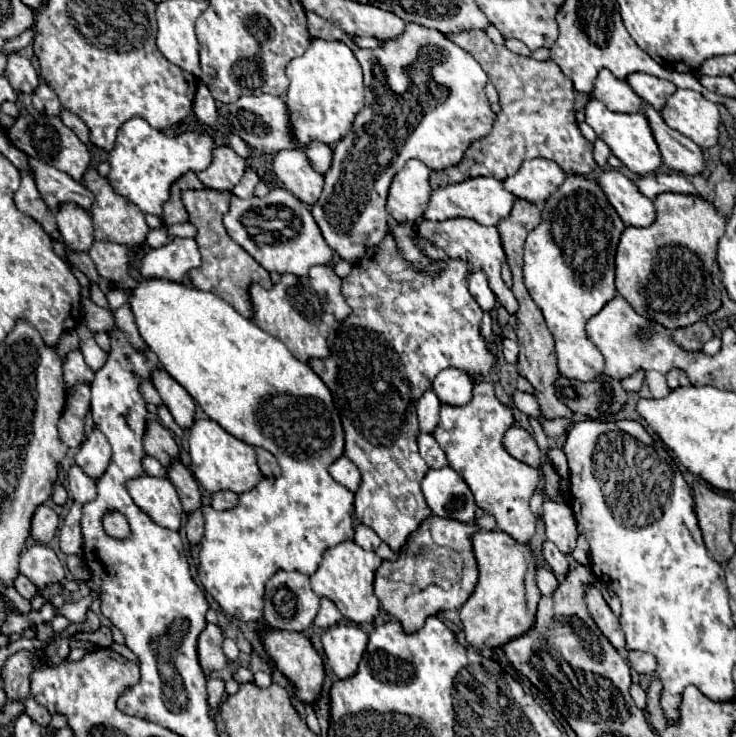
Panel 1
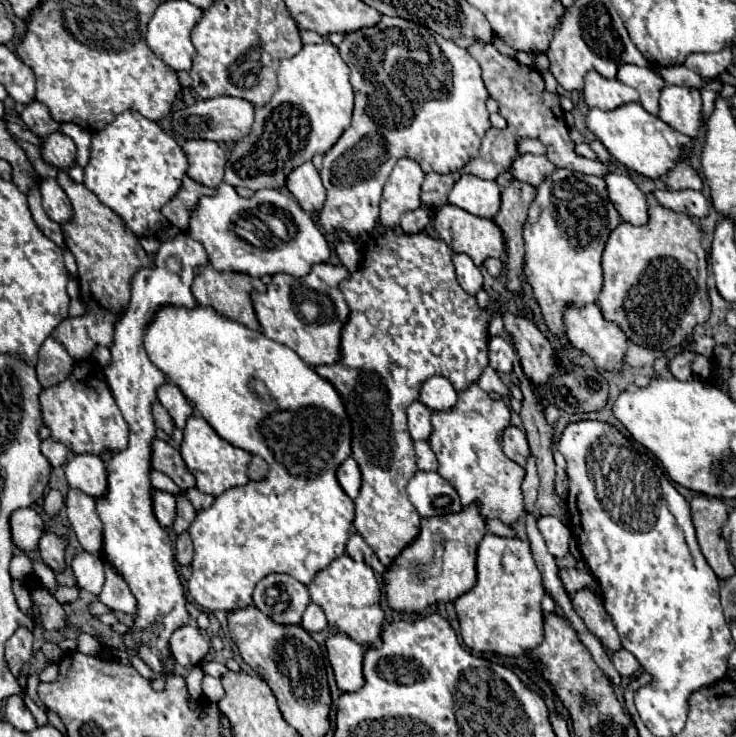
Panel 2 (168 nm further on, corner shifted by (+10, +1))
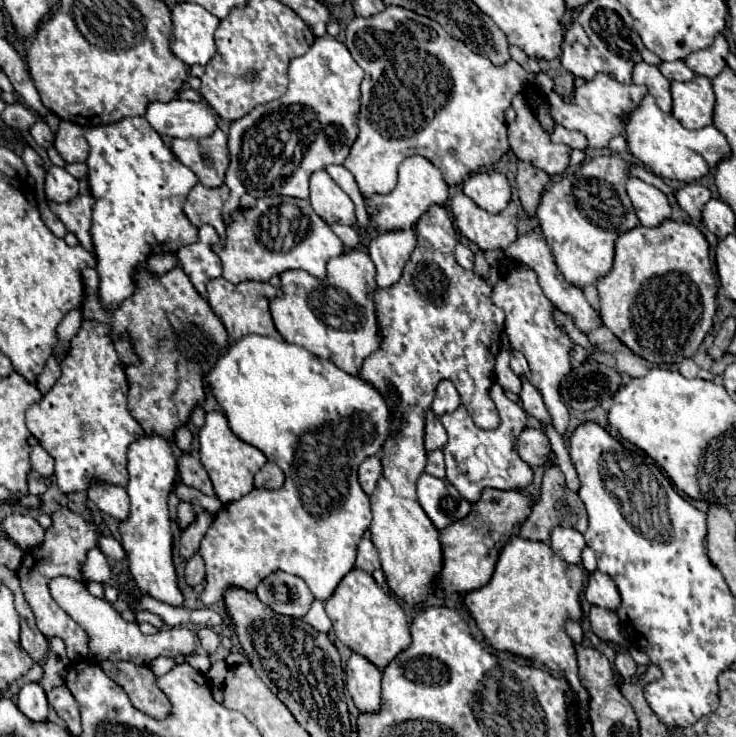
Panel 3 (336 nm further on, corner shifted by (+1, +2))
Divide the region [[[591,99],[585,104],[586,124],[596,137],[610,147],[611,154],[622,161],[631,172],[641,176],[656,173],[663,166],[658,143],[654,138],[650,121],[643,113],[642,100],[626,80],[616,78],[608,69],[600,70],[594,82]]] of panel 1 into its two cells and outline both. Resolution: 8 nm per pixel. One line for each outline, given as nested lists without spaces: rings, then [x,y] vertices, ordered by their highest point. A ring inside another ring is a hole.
[[[602,69],[597,74],[590,96],[602,102],[612,112],[640,112],[645,106],[645,100],[632,90],[630,83],[616,78],[608,69]]]
[[[591,98],[585,104],[586,124],[594,130],[596,137],[610,147],[611,154],[622,161],[631,172],[641,176],[656,173],[663,166],[658,143],[654,138],[650,121],[643,111],[634,113],[612,112],[599,100]]]

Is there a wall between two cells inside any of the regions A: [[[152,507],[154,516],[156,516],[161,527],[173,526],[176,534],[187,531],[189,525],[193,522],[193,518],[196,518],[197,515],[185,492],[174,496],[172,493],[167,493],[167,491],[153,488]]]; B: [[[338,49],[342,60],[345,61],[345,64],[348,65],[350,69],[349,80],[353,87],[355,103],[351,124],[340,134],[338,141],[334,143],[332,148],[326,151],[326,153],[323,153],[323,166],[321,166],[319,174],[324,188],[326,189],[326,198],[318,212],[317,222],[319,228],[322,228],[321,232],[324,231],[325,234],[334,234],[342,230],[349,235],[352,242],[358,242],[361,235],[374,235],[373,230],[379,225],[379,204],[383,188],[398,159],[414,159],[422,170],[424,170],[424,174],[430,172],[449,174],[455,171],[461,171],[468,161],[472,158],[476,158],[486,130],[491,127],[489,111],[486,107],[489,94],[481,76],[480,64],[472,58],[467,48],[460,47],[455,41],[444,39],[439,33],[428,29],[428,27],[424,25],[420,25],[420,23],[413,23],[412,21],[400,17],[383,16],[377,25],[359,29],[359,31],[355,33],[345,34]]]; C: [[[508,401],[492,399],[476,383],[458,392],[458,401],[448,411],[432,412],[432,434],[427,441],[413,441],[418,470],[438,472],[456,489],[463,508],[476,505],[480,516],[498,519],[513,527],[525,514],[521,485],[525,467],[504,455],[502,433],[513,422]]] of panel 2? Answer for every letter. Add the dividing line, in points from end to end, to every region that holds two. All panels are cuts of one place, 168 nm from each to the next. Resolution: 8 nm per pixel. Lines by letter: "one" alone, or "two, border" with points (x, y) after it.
A: two, border (175, 496), (175, 511), (173, 525)
B: one
C: two, border (427, 440), (437, 459), (437, 471)

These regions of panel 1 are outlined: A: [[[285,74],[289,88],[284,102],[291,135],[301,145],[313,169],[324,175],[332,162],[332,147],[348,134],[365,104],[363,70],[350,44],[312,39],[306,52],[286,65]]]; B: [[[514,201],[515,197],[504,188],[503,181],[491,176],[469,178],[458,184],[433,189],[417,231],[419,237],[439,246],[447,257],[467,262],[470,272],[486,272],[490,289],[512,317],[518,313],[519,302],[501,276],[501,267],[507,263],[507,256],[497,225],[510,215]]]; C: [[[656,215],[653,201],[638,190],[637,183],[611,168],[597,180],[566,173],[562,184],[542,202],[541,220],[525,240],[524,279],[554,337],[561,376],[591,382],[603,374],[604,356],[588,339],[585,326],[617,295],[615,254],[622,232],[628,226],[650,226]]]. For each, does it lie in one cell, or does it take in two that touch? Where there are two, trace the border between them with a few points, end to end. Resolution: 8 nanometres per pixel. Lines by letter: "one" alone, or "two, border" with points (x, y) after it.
A: two, border (331, 147), (326, 143), (315, 140), (302, 148)
B: two, border (423, 219), (443, 220), (449, 217), (460, 216), (470, 217), (484, 225), (496, 226)
C: two, border (597, 180), (609, 204), (626, 226)

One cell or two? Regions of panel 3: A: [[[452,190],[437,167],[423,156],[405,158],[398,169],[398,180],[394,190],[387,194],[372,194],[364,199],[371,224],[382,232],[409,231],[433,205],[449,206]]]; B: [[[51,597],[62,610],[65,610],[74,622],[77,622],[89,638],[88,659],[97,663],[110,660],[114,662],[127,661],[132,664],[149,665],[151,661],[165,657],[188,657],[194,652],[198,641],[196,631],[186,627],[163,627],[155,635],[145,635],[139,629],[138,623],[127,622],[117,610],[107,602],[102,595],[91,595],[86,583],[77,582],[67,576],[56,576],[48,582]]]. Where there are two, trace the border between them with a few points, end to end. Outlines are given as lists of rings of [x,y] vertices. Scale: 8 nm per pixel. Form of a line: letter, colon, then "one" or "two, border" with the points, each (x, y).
A: one
B: one

